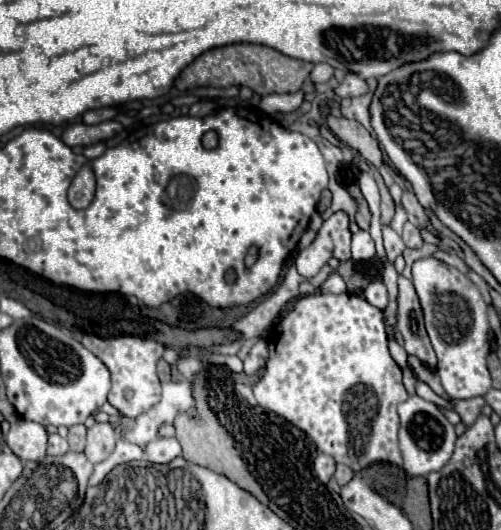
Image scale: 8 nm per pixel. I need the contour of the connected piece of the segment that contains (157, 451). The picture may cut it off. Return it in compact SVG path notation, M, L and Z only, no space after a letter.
M159 436L159 438L155 438L155 442L149 442L145 446L145 458L153 464L167 464L179 454L181 454L181 446L175 438Z

